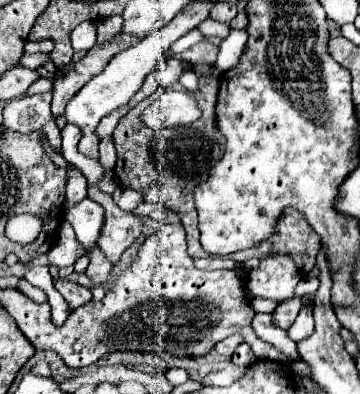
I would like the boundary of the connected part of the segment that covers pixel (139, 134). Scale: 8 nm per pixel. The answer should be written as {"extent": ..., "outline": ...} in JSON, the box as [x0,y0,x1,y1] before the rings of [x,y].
{"extent":[113,64,223,259],"outline":[[[205,64],[193,66],[193,72],[199,78],[199,88],[193,92],[201,108],[199,120],[187,126],[175,126],[173,132],[171,128],[151,130],[141,122],[141,110],[145,110],[145,102],[143,102],[133,110],[129,110],[113,132],[113,144],[117,148],[117,166],[113,172],[117,180],[125,188],[139,190],[145,196],[145,200],[163,204],[173,212],[177,212],[187,230],[187,246],[189,246],[187,252],[191,258],[196,259],[210,255],[201,248],[199,243],[198,214],[195,200],[193,200],[193,190],[209,176],[211,168],[219,162],[223,154],[221,134],[217,130],[217,116],[215,116],[219,78],[209,76],[207,70],[209,68]]]}

